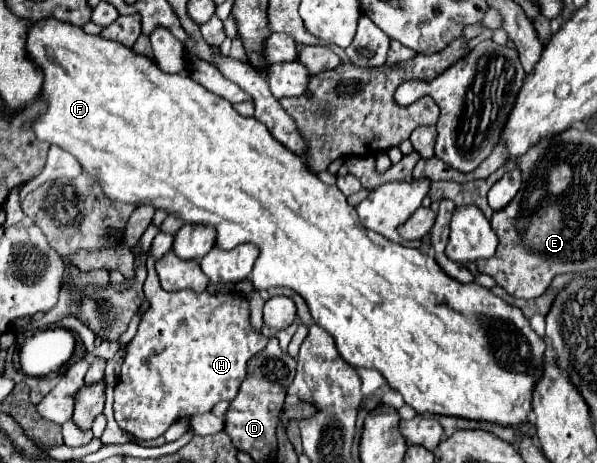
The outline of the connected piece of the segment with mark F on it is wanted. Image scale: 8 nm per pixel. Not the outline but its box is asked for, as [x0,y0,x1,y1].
[27,22,547,426]

